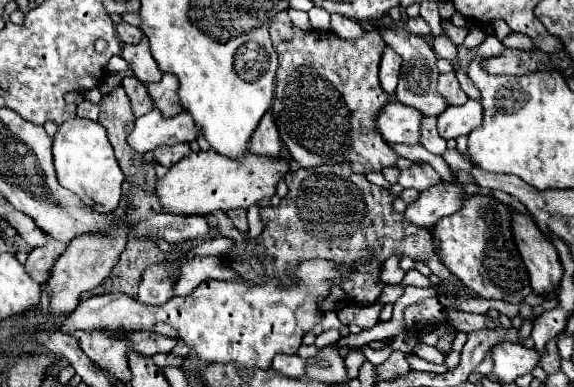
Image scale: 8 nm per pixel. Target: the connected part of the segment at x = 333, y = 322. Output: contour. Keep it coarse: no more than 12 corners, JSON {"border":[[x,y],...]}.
{"border":[[335,311],[323,313],[321,321],[311,330],[318,336],[331,328],[342,337],[350,334],[349,327],[339,321]]}

